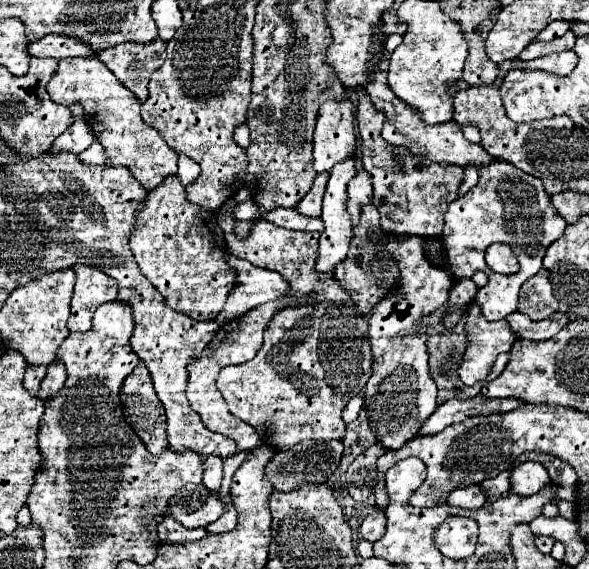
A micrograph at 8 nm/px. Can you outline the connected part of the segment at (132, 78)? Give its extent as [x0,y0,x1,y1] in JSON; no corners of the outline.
[98,38,166,102]

